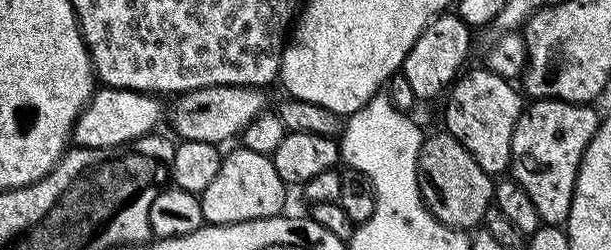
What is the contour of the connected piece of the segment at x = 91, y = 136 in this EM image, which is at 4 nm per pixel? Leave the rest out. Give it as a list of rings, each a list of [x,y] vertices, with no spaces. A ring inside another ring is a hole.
[[[96,87],[91,100],[81,110],[71,140],[80,148],[112,148],[133,142],[156,131],[159,119],[164,119],[165,108],[158,104],[154,95],[134,92],[128,88]]]

